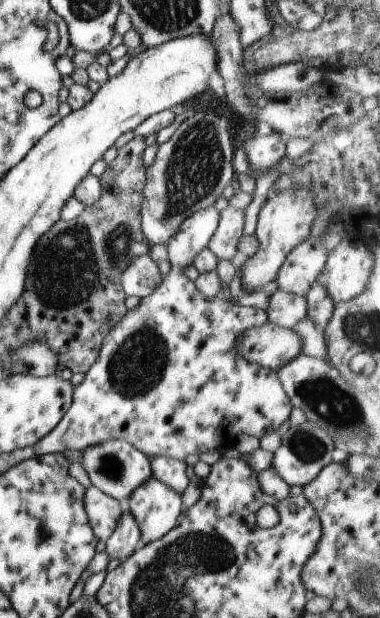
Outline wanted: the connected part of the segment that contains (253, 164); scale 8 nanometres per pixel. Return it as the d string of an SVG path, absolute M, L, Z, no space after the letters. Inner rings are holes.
M275 132L270 136L256 135L255 138L244 142L250 173L257 177L267 172L267 168L275 166L278 161L285 157L285 138Z

